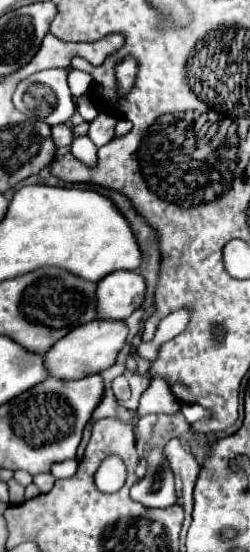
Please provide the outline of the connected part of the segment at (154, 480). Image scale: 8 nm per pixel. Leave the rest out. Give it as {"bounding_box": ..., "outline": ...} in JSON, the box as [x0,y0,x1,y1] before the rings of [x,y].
{"bounding_box":[130,447,176,509],"outline":[[[152,447],[148,451],[148,471],[142,479],[138,479],[130,495],[134,501],[146,505],[146,507],[158,507],[166,509],[176,503],[176,489],[174,489],[174,475],[170,469],[170,463],[166,461],[166,455],[162,449]]]}

